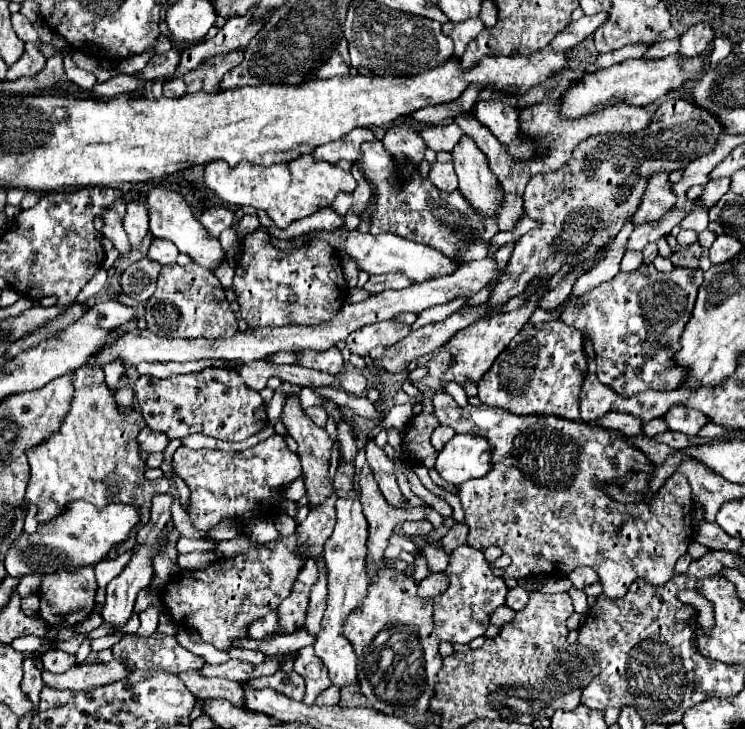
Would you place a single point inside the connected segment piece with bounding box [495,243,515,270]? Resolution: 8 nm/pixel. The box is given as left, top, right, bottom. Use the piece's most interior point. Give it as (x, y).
(503, 254)

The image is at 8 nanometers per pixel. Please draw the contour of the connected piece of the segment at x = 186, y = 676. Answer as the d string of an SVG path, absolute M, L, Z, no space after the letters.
M197 670L181 672L179 678L193 692L195 698L201 698L201 700L207 700L207 698L227 700L235 708L247 710L245 692L243 692L243 688L237 682L229 682L229 680L221 680L221 678L205 678Z

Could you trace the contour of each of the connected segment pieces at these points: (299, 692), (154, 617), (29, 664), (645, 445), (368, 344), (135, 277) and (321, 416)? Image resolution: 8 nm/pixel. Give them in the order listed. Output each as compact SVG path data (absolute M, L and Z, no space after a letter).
M277 670L271 676L251 678L245 684L251 686L251 688L255 688L255 690L271 688L271 690L275 690L279 694L285 694L287 698L297 700L297 702L301 702L303 696L305 696L305 680L297 672L281 672L281 670Z
M150 606L147 610L139 614L140 626L137 635L149 637L156 632L159 622L160 610L155 606Z
M25 658L23 660L23 672L25 672L25 676L23 676L23 690L29 694L29 698L31 698L31 702L39 702L39 694L41 694L41 690L43 690L43 680L41 680L41 670L35 666L35 660L29 660L29 658Z
M635 436L635 438L629 438L629 442L633 442L633 446L637 446L639 450L645 452L645 456L653 462L653 464L661 464L665 462L669 456L673 456L673 448L653 440L653 438L647 438L647 436Z
M391 320L389 324L369 324L363 326L361 330L355 330L353 334L349 334L347 338L347 348L351 350L351 354L357 354L361 358L365 358L369 354L369 350L373 350L375 346L393 346L395 342L399 342L401 338L405 338L409 334L409 326L399 324L395 320Z
M141 258L141 260L133 262L121 274L123 292L139 302L147 302L155 292L155 282L157 282L159 270L161 270L161 264L153 262L149 258Z
M311 406L311 408L307 408L305 412L307 412L307 416L309 416L309 418L313 418L313 422L315 422L317 426L321 426L321 428L323 428L323 426L327 424L327 418L329 418L329 416L325 414L325 410L323 410L321 406Z

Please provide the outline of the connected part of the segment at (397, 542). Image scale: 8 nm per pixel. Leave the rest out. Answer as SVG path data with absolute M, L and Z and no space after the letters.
M393 534L393 536L391 536L391 542L389 542L389 548L387 548L387 552L385 552L385 556L387 556L389 560L393 560L393 558L397 558L401 552L409 552L409 554L417 556L419 548L417 548L417 544L415 544L411 538Z

